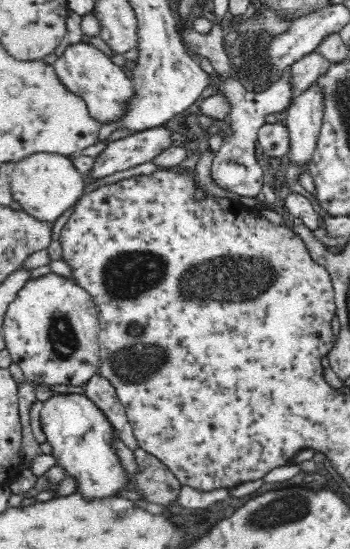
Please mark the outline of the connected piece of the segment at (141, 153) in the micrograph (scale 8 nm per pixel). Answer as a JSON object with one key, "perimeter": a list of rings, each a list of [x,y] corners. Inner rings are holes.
{"perimeter":[[[158,126],[108,143],[102,153],[94,157],[94,167],[87,176],[99,179],[152,161],[171,145],[172,133],[169,127]]]}

